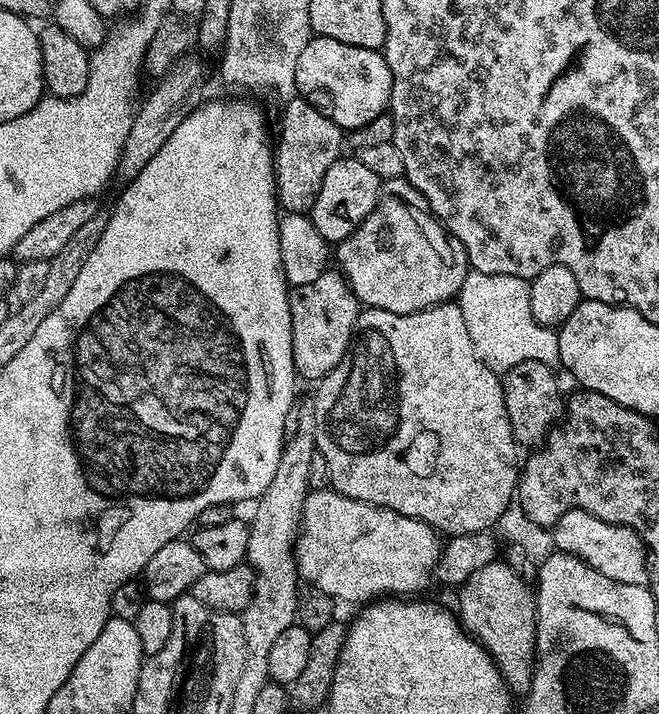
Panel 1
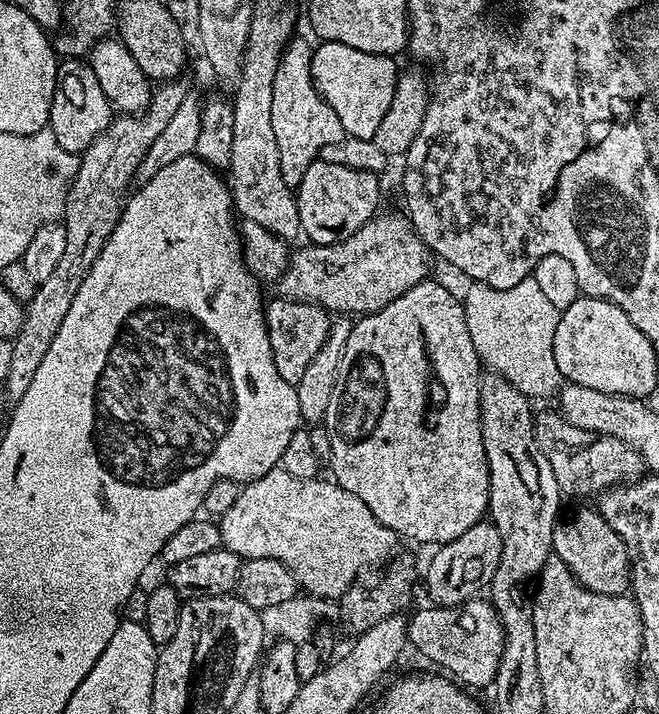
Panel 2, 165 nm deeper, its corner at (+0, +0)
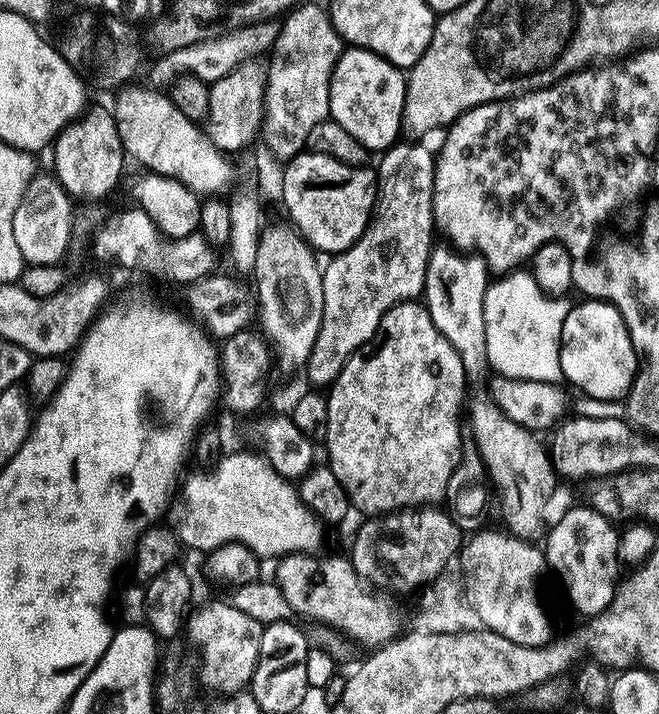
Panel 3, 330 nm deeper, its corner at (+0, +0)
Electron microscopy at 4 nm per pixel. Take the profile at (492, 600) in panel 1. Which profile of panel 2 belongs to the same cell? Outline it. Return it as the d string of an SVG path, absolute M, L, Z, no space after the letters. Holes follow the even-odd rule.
M482 599L468 600L454 607L428 604L426 608L415 609L411 613L413 616L408 620L408 641L420 655L442 667L439 669L448 673L461 685L469 689L486 690L491 687L497 676L504 645L504 630L496 608L491 601Z

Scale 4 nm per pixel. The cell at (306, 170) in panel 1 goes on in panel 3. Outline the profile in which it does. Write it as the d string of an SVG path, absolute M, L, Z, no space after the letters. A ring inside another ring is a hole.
M297 3L295 7L283 17L282 23L280 24L280 33L277 34L275 42L272 43L270 55L267 57L267 60L269 59L268 72L266 68L266 79L264 81L264 122L262 125L262 138L264 136L264 144L268 147L269 154L277 156L280 162L293 160L297 154L305 151L308 147L310 130L314 130L314 126L318 126L318 122L329 119L328 103L330 102L330 78L332 77L332 71L338 62L340 53L343 52L346 47L344 41L340 39L340 36L334 30L332 19L328 16L327 7L321 6L321 8L319 8L316 4L299 4L300 3Z

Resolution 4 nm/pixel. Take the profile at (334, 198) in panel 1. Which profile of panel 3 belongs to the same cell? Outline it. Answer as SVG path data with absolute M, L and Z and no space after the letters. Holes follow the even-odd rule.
M307 150L287 161L283 168L280 196L284 199L284 208L288 211L287 219L291 227L317 253L345 252L364 233L368 219L372 216L372 208L376 204L377 169L372 166L346 166L326 154Z

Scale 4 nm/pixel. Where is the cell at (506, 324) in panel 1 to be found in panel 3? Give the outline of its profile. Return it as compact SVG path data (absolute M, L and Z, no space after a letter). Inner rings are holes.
M513 270L493 279L484 299L486 354L491 371L510 379L560 384L560 339L569 307L567 299L546 295L531 271Z

